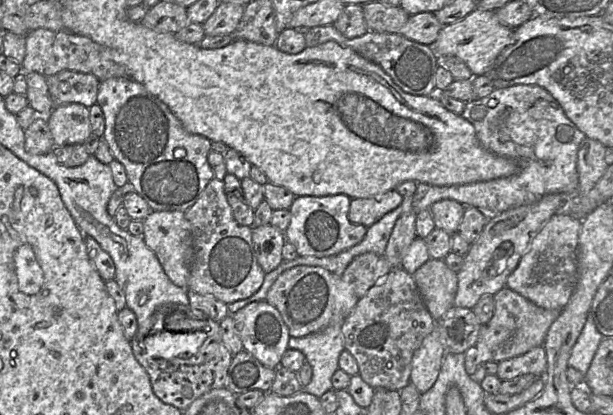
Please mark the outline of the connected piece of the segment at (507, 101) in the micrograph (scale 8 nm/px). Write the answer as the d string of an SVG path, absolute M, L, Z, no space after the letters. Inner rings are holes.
M519 84L494 89L484 98L466 102L461 117L473 125L477 139L486 150L515 160L519 171L510 177L465 185L440 187L418 183L414 195L403 198L396 209L368 227L364 239L359 244L333 256L298 256L293 260L283 260L276 269L265 274L257 292L246 299L228 304L229 314L238 312L252 302L265 300L278 276L292 267L318 266L336 275L342 275L351 261L360 254L371 252L383 256L397 219L406 212L419 213L429 209L437 201L455 200L465 207L476 207L489 215L497 215L510 209L533 204L545 195L578 193L579 179L576 164L579 147L586 136L567 118L558 101L543 87ZM483 106L486 111L485 117L481 120L473 119L473 109L476 108L478 111Z

